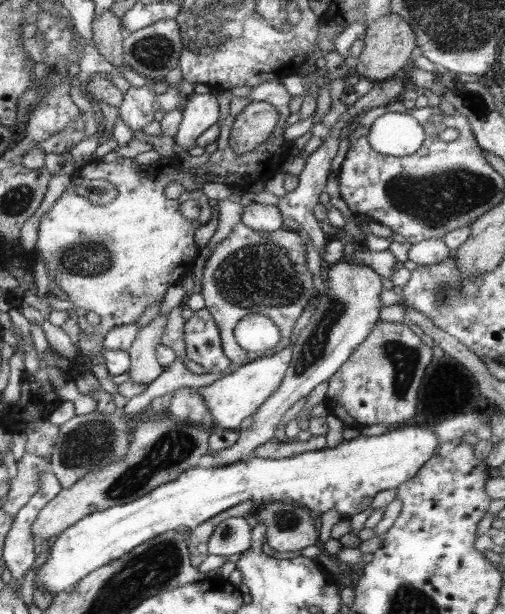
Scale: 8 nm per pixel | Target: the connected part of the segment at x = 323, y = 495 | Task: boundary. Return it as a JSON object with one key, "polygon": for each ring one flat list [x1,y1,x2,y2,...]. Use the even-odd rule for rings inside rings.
{"polygon":[[404,427,396,431,390,429,378,436,360,435,354,439,344,440,334,448,310,450,284,459,254,457,208,469,204,469,201,465,188,468,174,481,151,489,150,493,144,497,136,498,124,505,115,505,104,511,91,513,65,529,54,541,47,561,39,567,36,579,34,579,34,588,46,590,56,597,58,593,72,590,88,574,120,559,145,541,167,531,178,529,178,527,194,529,202,522,244,501,258,501,265,504,273,501,286,501,305,507,314,517,329,509,336,509,342,515,347,514,350,519,351,516,357,516,366,511,380,491,396,489,405,481,413,478,418,470,437,453,439,445,439,439,432,427]]}

